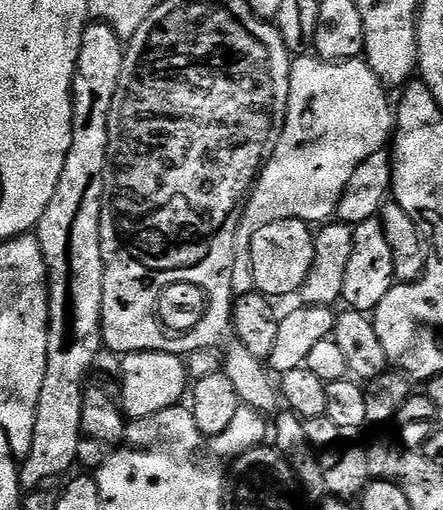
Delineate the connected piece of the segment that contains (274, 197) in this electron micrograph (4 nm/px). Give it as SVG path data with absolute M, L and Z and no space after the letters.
M315 54L293 59L284 129L274 141L274 147L252 185L252 191L238 216L240 225L231 237L234 242L232 291L236 296L253 291L250 242L252 236L262 230L262 226L270 226L270 222L279 220L307 220L313 226L331 221L346 190L346 182L350 182L350 174L354 174L354 170L358 170L360 163L370 154L385 151L394 132L394 108L391 103L388 105L387 94L385 85L380 83L372 67L363 59L321 60Z

